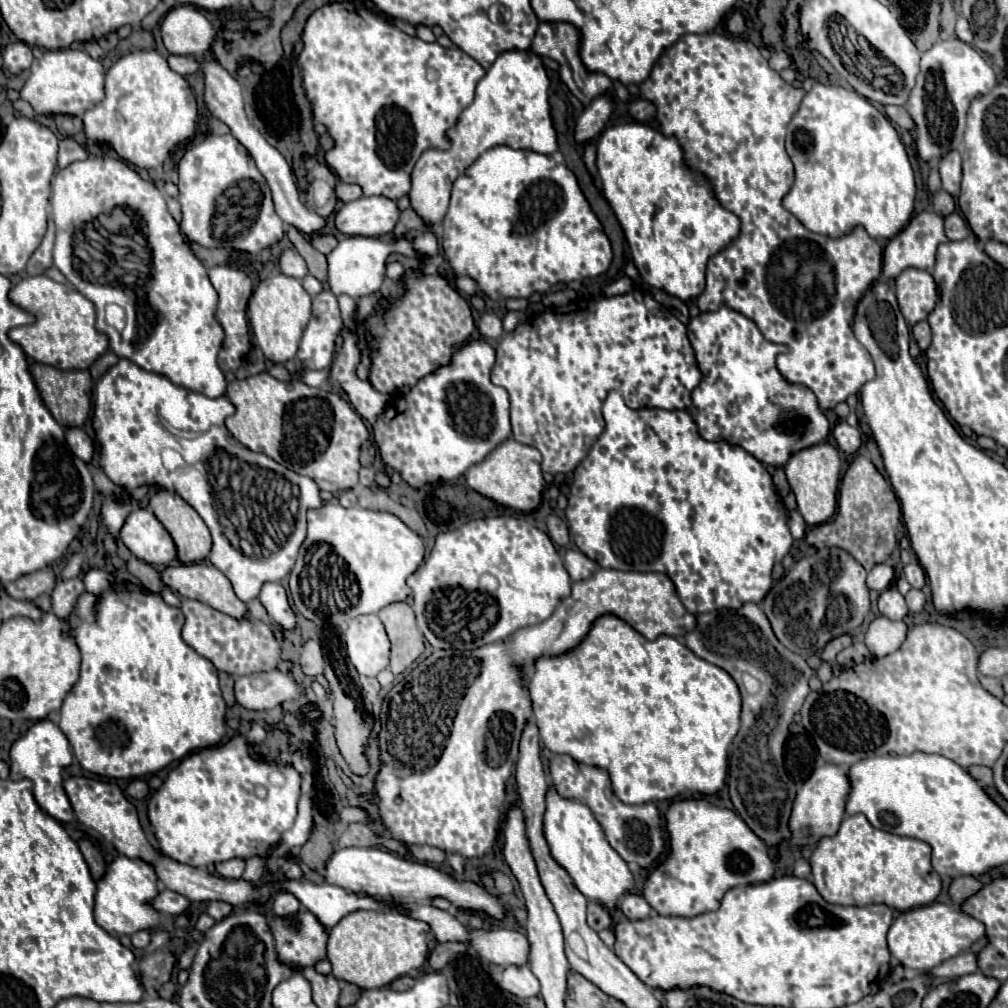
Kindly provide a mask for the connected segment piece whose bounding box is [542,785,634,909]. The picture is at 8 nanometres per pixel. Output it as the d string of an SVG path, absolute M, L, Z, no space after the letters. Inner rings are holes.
M550 785L546 791L546 811L542 827L552 859L568 871L574 885L586 899L596 899L608 909L614 909L618 905L618 899L632 889L634 879L626 861L622 861L622 857L618 857L618 853L610 847L602 825L596 821L588 805L580 803L578 799L562 797L556 787Z

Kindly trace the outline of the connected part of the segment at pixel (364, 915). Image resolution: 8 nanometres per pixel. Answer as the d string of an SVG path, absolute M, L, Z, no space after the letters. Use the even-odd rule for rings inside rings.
M354 911L346 915L330 933L328 933L328 959L332 963L332 975L336 979L358 985L360 989L386 987L394 979L408 975L414 969L420 969L428 957L428 935L430 927L424 921L396 913L396 911Z

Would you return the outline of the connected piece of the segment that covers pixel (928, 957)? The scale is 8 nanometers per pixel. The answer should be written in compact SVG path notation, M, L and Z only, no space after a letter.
M932 903L926 907L900 913L890 927L888 945L890 945L892 957L896 957L904 967L930 971L942 961L962 951L968 951L984 933L986 933L986 927L974 917L966 915L964 911L944 905L944 903Z

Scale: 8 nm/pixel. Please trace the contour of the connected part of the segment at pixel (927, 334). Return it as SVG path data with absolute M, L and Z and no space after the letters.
M920 321L918 325L914 325L914 337L916 337L916 341L918 341L918 345L920 345L920 349L922 351L926 351L928 347L930 347L930 343L932 343L932 331L930 331L930 325L928 325L928 321Z

